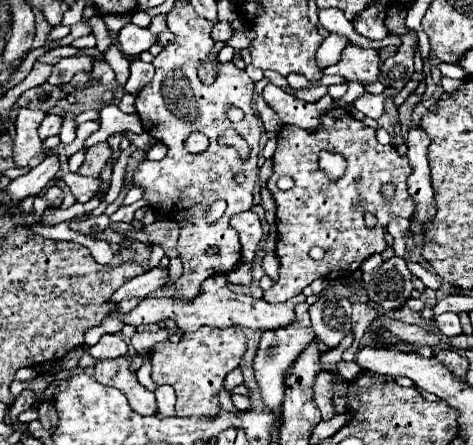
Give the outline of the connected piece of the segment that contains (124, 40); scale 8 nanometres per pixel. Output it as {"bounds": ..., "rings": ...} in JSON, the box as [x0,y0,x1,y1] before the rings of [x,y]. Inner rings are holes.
{"bounds":[117,22,157,56],"rings":[[[129,22],[121,28],[117,42],[119,42],[119,48],[123,54],[137,56],[137,54],[149,50],[157,42],[157,36],[151,34],[147,28],[139,28],[133,22]]]}

